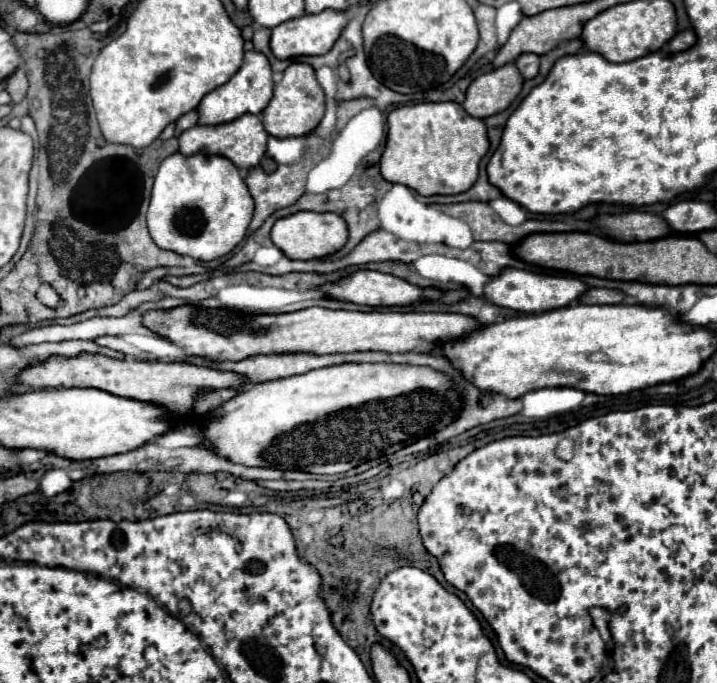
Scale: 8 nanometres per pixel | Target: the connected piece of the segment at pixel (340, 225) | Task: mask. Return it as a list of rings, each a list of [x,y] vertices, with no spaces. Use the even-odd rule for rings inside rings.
[[[300,211],[288,217],[282,217],[274,223],[270,237],[274,245],[288,257],[288,259],[322,259],[340,251],[348,239],[348,227],[344,219],[336,213],[312,213]]]

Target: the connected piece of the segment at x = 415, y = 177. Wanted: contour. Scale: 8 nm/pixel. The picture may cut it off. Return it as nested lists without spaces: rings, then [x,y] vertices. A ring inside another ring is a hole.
[[[460,103],[404,105],[388,113],[388,137],[380,171],[386,181],[402,183],[420,195],[456,195],[476,183],[478,165],[486,151],[488,135],[484,121],[468,115]]]

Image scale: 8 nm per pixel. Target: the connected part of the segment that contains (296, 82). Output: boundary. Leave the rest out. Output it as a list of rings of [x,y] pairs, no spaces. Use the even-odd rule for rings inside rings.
[[[292,63],[284,77],[274,85],[274,97],[268,103],[268,121],[266,121],[266,109],[262,111],[260,119],[266,127],[266,131],[274,137],[302,137],[316,129],[316,125],[324,117],[324,91],[316,81],[314,69],[308,63]]]

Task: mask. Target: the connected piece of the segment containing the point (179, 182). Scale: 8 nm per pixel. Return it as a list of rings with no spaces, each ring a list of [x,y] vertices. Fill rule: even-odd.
[[[176,151],[174,155],[166,157],[160,163],[160,169],[154,179],[146,221],[148,221],[148,231],[160,249],[170,249],[174,253],[188,255],[200,261],[212,261],[228,255],[246,237],[248,225],[252,221],[252,213],[254,213],[252,195],[244,185],[240,169],[236,169],[232,161],[220,155],[202,155],[202,153],[184,157],[180,151]]]

